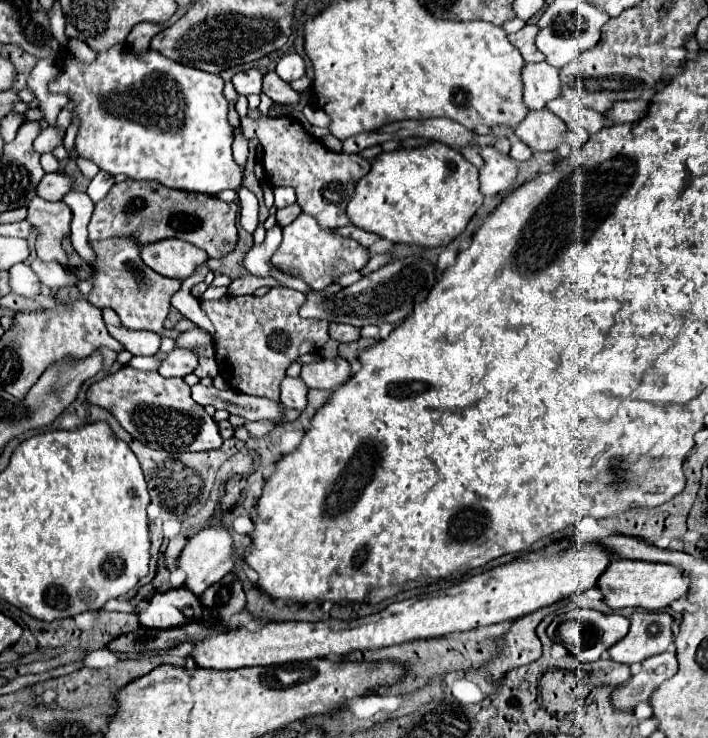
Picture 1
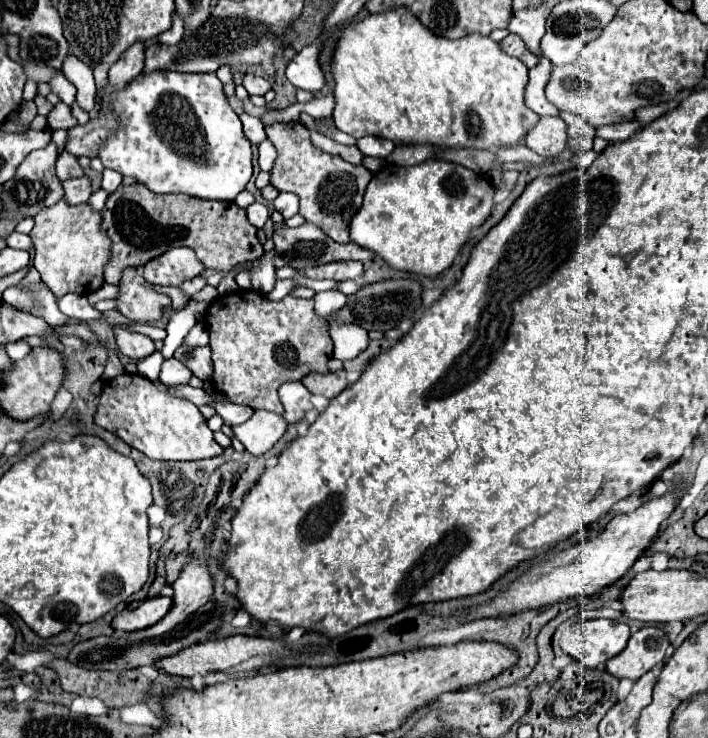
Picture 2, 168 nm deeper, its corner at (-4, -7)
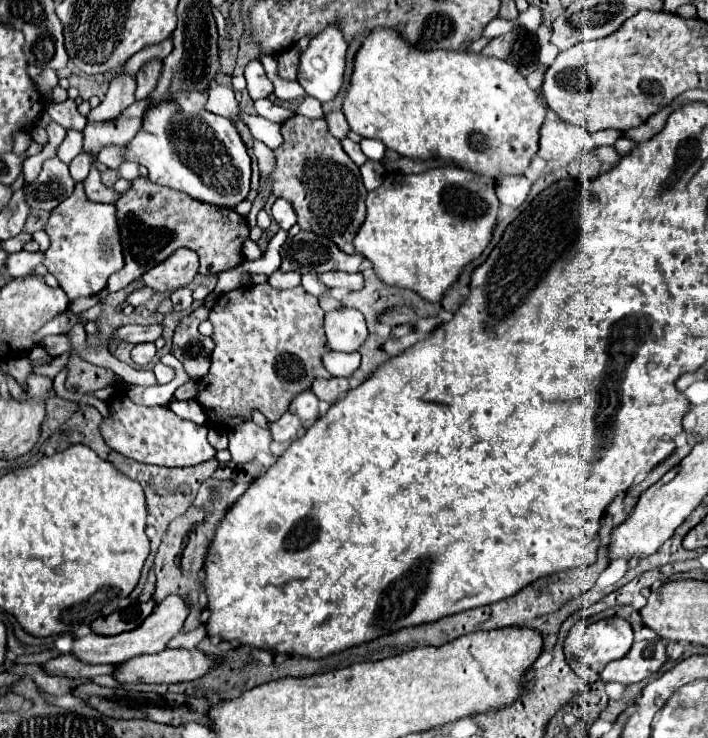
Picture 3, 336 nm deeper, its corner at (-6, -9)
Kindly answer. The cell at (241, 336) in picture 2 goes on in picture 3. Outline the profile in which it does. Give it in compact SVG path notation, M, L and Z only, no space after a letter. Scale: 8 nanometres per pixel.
M265 282L255 286L241 286L227 294L221 294L217 304L209 312L209 320L213 322L211 338L215 342L211 368L205 378L197 380L199 390L195 396L195 400L207 414L209 426L235 428L241 422L249 422L253 410L259 410L269 422L275 422L283 416L283 412L289 408L291 400L297 394L311 388L315 378L331 378L331 374L321 364L321 356L327 350L323 316L325 312L321 310L317 298L307 294L303 286L279 290Z

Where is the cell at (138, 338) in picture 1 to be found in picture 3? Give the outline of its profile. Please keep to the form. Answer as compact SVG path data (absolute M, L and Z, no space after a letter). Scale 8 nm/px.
M137 344L133 350L131 350L131 360L137 364L137 366L145 366L149 364L153 358L155 358L155 344Z

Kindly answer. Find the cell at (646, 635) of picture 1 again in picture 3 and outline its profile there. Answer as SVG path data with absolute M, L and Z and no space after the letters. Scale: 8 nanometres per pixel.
M661 640L635 642L635 646L631 646L631 654L627 654L623 662L609 662L609 666L603 668L601 680L629 686L655 674L665 660L667 660L667 652Z

